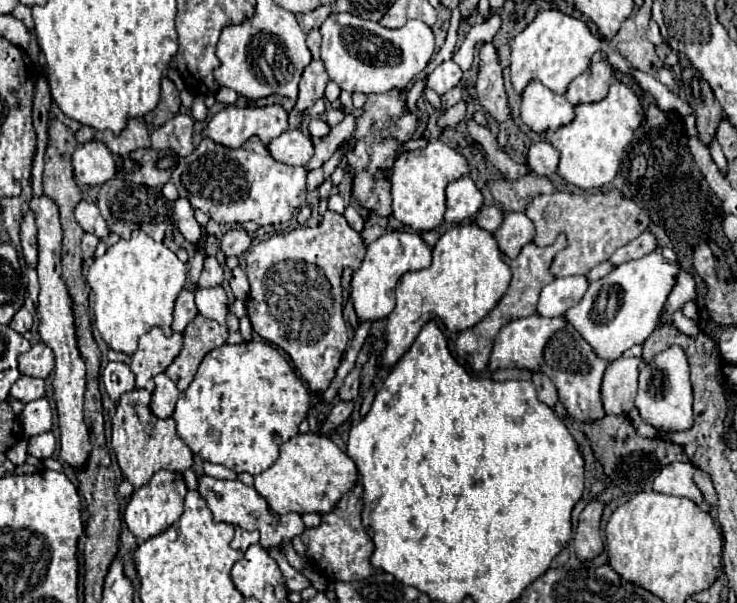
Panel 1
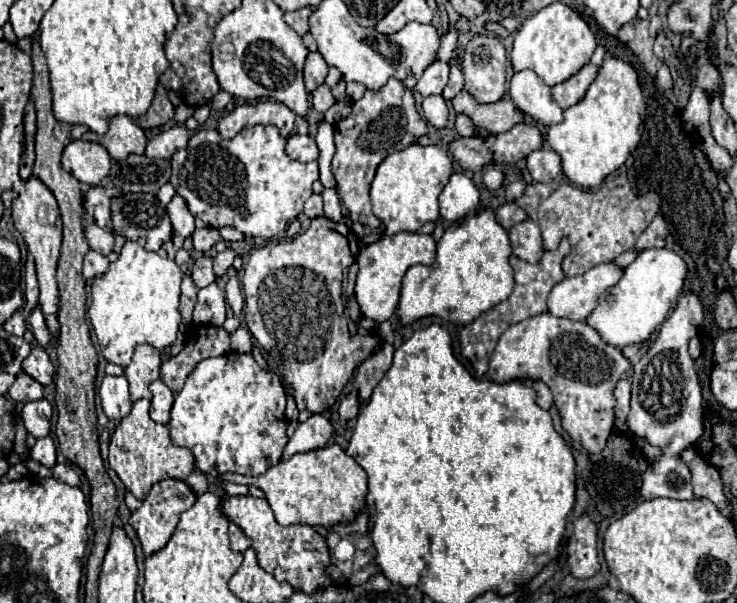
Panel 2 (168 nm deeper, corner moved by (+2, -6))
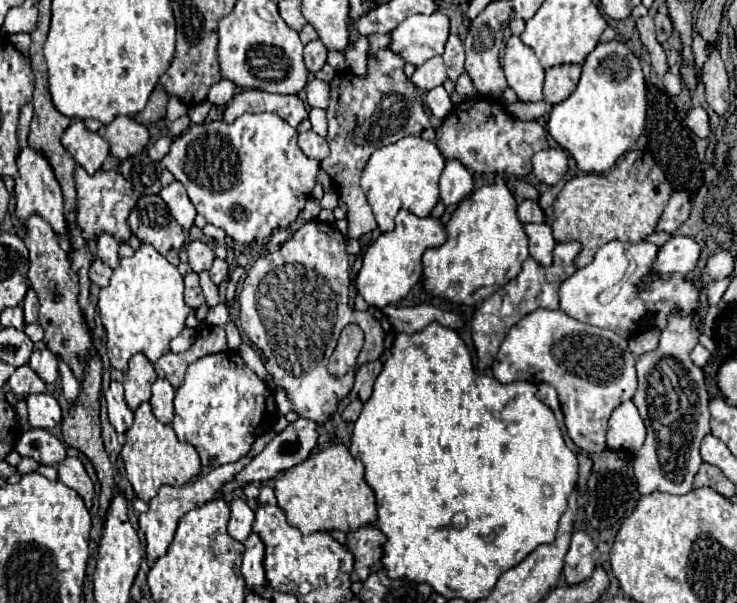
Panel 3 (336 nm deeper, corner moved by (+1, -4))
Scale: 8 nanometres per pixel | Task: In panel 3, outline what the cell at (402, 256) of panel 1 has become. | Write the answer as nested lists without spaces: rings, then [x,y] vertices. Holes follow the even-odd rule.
[[[399,210],[399,214],[395,216],[395,224],[395,230],[379,234],[379,238],[367,248],[363,256],[363,266],[355,278],[359,294],[367,300],[369,306],[375,306],[379,310],[391,302],[397,304],[409,294],[409,290],[421,280],[421,256],[425,254],[425,250],[437,248],[447,240],[445,226],[439,218],[433,216],[419,218],[409,210]]]

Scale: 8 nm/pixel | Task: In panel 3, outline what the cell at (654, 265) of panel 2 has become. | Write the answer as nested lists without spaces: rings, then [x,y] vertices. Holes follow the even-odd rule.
[[[673,236],[667,244],[661,246],[659,256],[655,260],[657,272],[681,272],[687,276],[701,254],[701,244],[689,236]]]

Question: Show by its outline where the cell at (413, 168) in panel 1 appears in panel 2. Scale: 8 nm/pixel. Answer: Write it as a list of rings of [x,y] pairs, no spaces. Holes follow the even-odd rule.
[[[412,144],[400,152],[390,154],[378,166],[378,172],[370,190],[372,208],[374,208],[374,214],[384,224],[384,232],[388,236],[398,232],[416,232],[426,222],[436,222],[440,216],[438,196],[444,184],[448,184],[452,172],[454,172],[452,160],[438,146]]]

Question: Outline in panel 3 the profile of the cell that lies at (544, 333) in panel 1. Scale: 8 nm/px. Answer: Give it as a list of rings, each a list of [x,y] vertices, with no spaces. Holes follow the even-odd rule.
[[[535,310],[527,314],[523,320],[519,320],[509,334],[505,336],[495,362],[493,362],[493,374],[499,382],[531,382],[551,384],[561,402],[561,410],[565,414],[565,426],[571,436],[571,440],[583,450],[583,452],[603,452],[607,448],[605,444],[605,432],[607,432],[607,420],[611,412],[625,400],[631,400],[637,390],[637,376],[635,376],[635,358],[627,346],[627,338],[595,328],[589,324],[583,324],[571,316],[567,316],[563,310]]]

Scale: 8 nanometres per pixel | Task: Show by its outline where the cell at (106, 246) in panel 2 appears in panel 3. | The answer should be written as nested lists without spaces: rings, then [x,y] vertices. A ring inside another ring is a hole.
[[[101,234],[97,238],[97,256],[111,268],[119,266],[119,244],[115,242],[115,238],[111,234]]]

